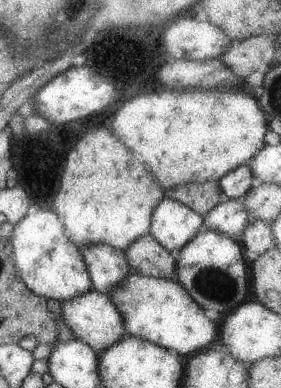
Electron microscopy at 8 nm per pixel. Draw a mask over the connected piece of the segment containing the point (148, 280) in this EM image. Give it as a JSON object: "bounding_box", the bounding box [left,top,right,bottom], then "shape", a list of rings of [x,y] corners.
{"bounding_box":[107,272,218,360],"shape":[[[132,272],[120,287],[107,294],[122,316],[126,333],[132,337],[159,345],[183,360],[214,346],[218,322],[207,318],[205,311],[177,281]]]}

